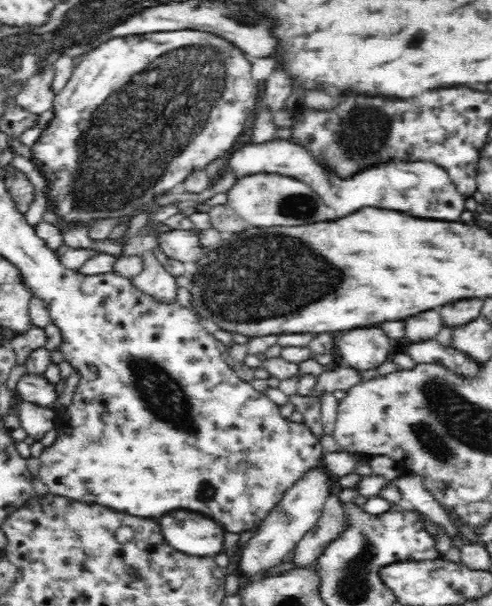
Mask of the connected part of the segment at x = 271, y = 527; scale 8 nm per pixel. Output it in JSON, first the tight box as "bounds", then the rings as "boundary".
{"bounds":[240,469,330,576],"boundary":[[[312,469],[302,479],[298,479],[282,499],[267,513],[260,525],[254,529],[254,536],[246,541],[240,551],[240,571],[243,576],[264,575],[270,567],[278,567],[288,552],[294,550],[296,544],[310,531],[318,521],[321,507],[330,495],[330,480],[322,469]]]}

